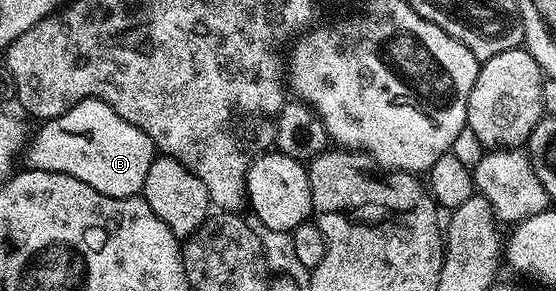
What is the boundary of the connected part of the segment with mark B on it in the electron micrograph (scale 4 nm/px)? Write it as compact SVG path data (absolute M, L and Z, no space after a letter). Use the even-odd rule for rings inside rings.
M81 100L72 110L45 121L39 128L42 129L29 137L24 148L27 169L63 172L112 198L141 193L144 178L148 178L148 166L156 158L156 149L144 130L120 118L112 106L102 100Z

